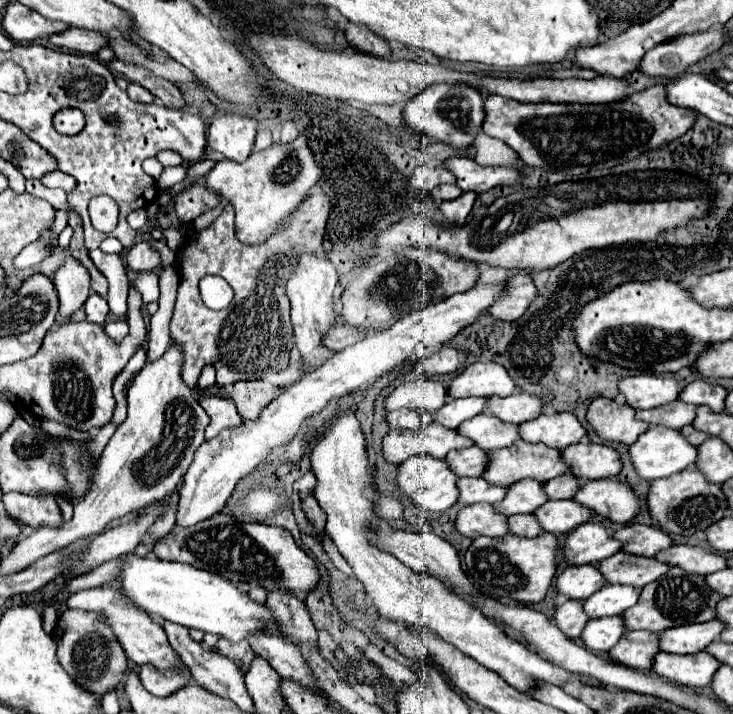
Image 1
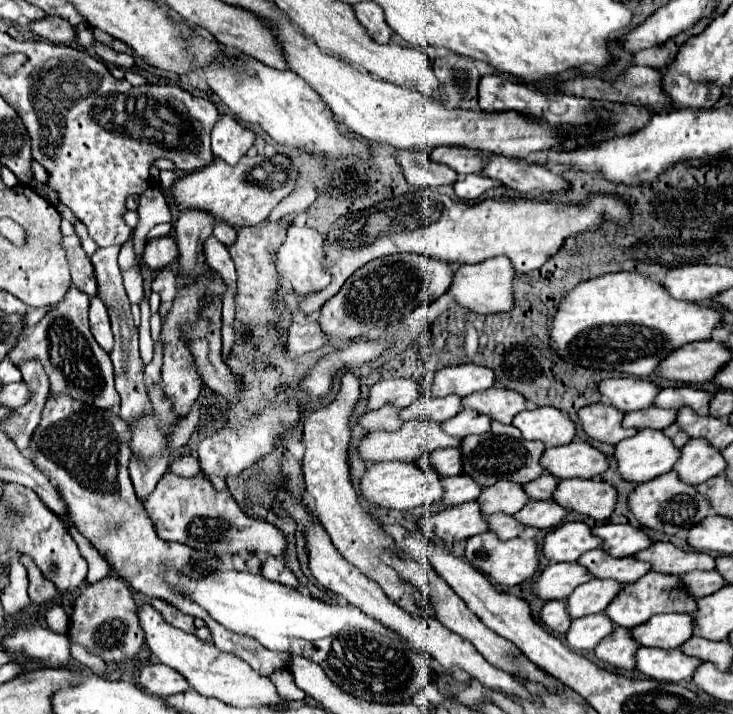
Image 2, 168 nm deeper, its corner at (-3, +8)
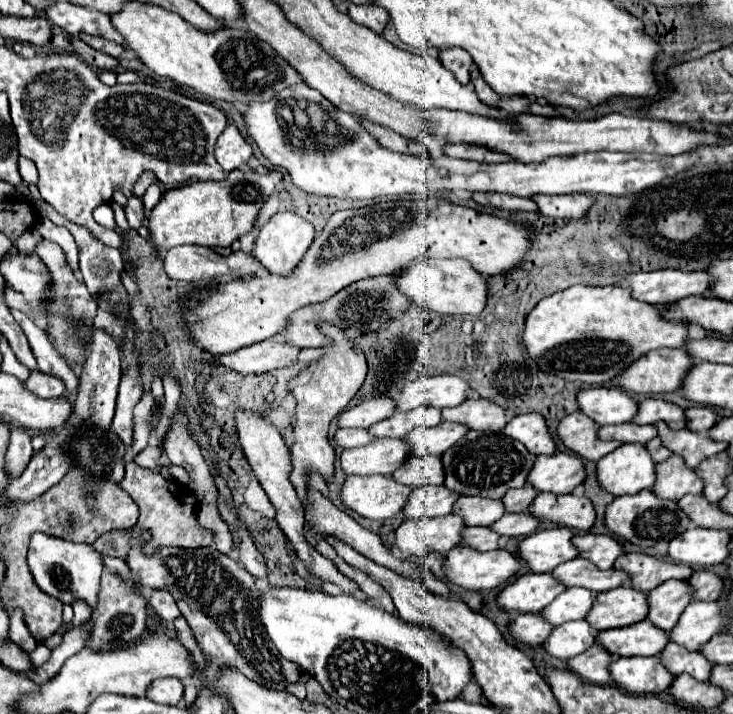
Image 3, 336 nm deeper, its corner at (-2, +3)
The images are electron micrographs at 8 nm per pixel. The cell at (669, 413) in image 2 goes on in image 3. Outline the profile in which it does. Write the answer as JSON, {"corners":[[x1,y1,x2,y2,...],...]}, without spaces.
{"corners":[[621,423,621,425,607,425,599,429,599,439,603,441,621,441,621,443,647,443,657,437,657,429,653,425,635,425,635,423]]}

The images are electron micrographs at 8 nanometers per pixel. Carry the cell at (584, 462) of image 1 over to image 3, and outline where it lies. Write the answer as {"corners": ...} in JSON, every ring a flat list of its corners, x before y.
{"corners":[[555,453,539,455,529,471,529,485,537,491,549,491,555,495,571,493,573,487,585,481,585,467,577,455]]}

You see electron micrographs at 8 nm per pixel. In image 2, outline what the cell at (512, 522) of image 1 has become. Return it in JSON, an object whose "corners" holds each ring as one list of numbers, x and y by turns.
{"corners":[[492,514,492,516,488,516,488,524,490,524,490,530,498,534,500,540,516,538,526,528,526,526,518,524,518,520,514,520,514,516,510,516,510,514]]}

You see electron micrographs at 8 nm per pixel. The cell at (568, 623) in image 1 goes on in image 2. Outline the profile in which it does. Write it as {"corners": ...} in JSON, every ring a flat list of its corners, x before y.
{"corners":[[562,600,546,602,542,608,542,622,550,632,566,634,570,624,572,624,570,614,566,612,566,602,562,602]]}

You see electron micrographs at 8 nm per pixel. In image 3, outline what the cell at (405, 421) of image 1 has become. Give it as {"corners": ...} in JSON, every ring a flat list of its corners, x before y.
{"corners":[[337,429,333,439,339,447,349,449,349,447,363,447,371,443,375,437,371,437,367,429]]}

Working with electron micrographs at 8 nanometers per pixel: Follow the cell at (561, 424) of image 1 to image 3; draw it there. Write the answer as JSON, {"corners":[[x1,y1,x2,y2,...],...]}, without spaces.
{"corners":[[539,413,515,415,503,429,507,437,521,441,533,455,553,455,555,443,547,431,545,419]]}

